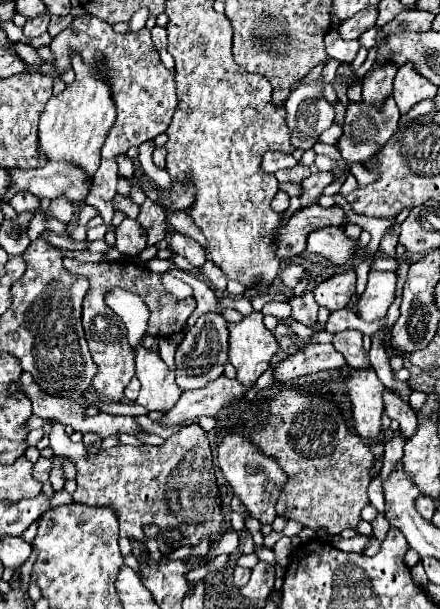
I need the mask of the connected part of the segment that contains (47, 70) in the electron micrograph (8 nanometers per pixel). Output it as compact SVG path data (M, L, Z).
M77 17L65 31L53 37L51 49L55 57L53 63L51 61L43 61L39 65L25 63L25 71L43 73L53 79L63 77L71 69L71 59L77 53L111 87L113 103L117 107L117 119L101 147L101 155L105 159L123 155L127 153L129 147L137 147L149 139L155 139L159 133L167 129L167 123L171 123L171 117L177 107L173 71L163 67L147 27L143 27L137 33L129 33L129 31L115 33L109 23L103 23L97 17Z

